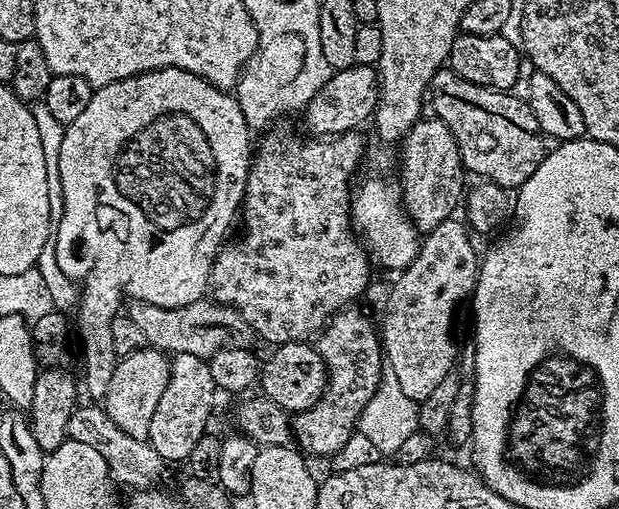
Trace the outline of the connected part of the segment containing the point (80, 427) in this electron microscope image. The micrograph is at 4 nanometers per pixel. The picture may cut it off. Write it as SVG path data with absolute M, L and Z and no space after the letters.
M91 405L95 407L76 406L74 413L69 417L69 425L67 426L67 438L73 441L79 441L82 444L89 445L90 448L97 449L111 470L111 475L116 484L131 487L135 491L144 491L147 488L154 488L159 482L158 479L163 475L163 467L165 468L165 460L152 449L151 444L146 439L138 439L137 437L129 437L129 433L124 433L122 429L117 429L117 425L113 425L113 421L108 417L107 412L102 406Z

